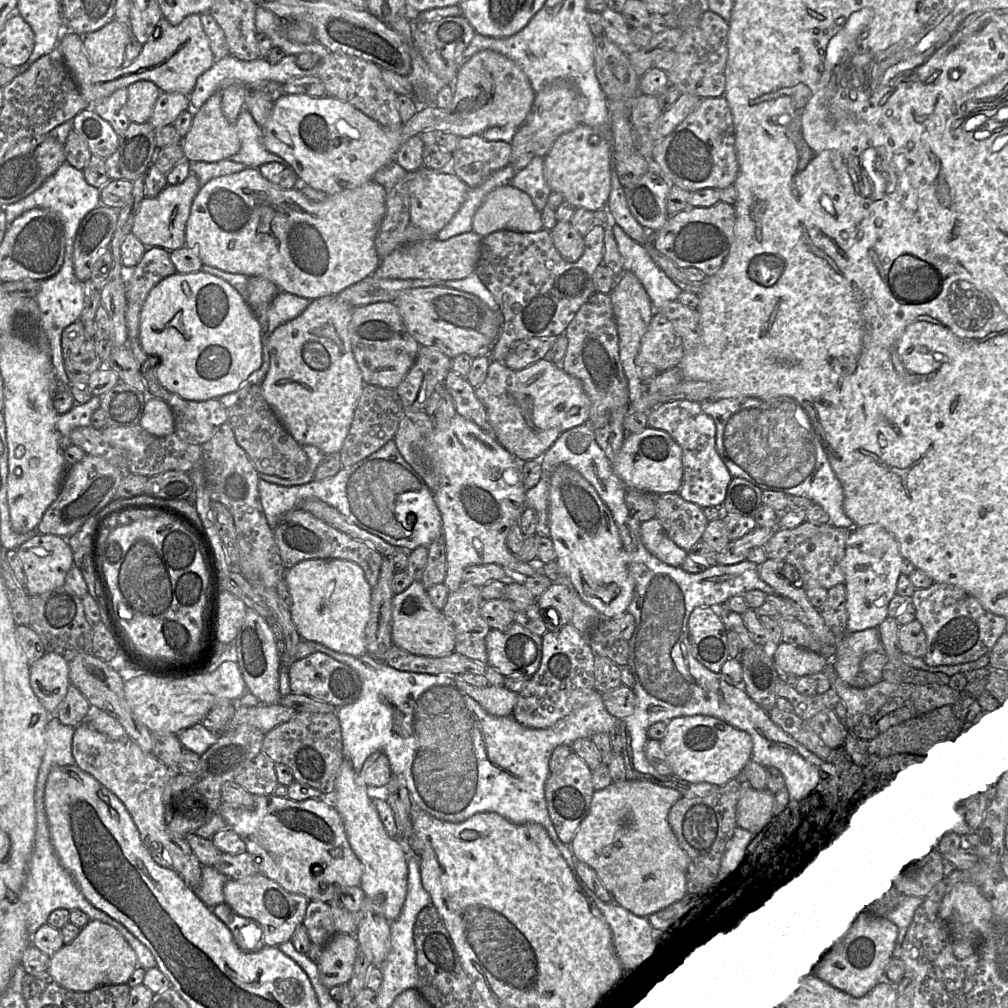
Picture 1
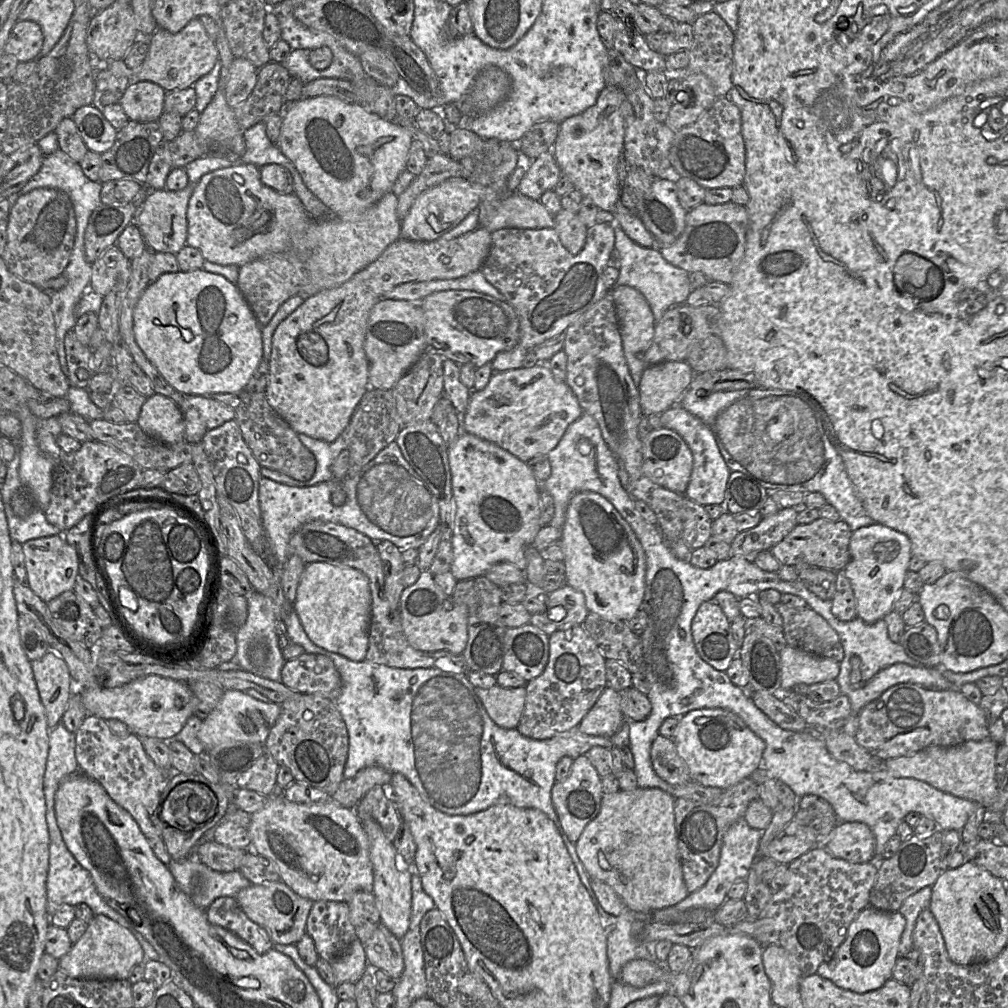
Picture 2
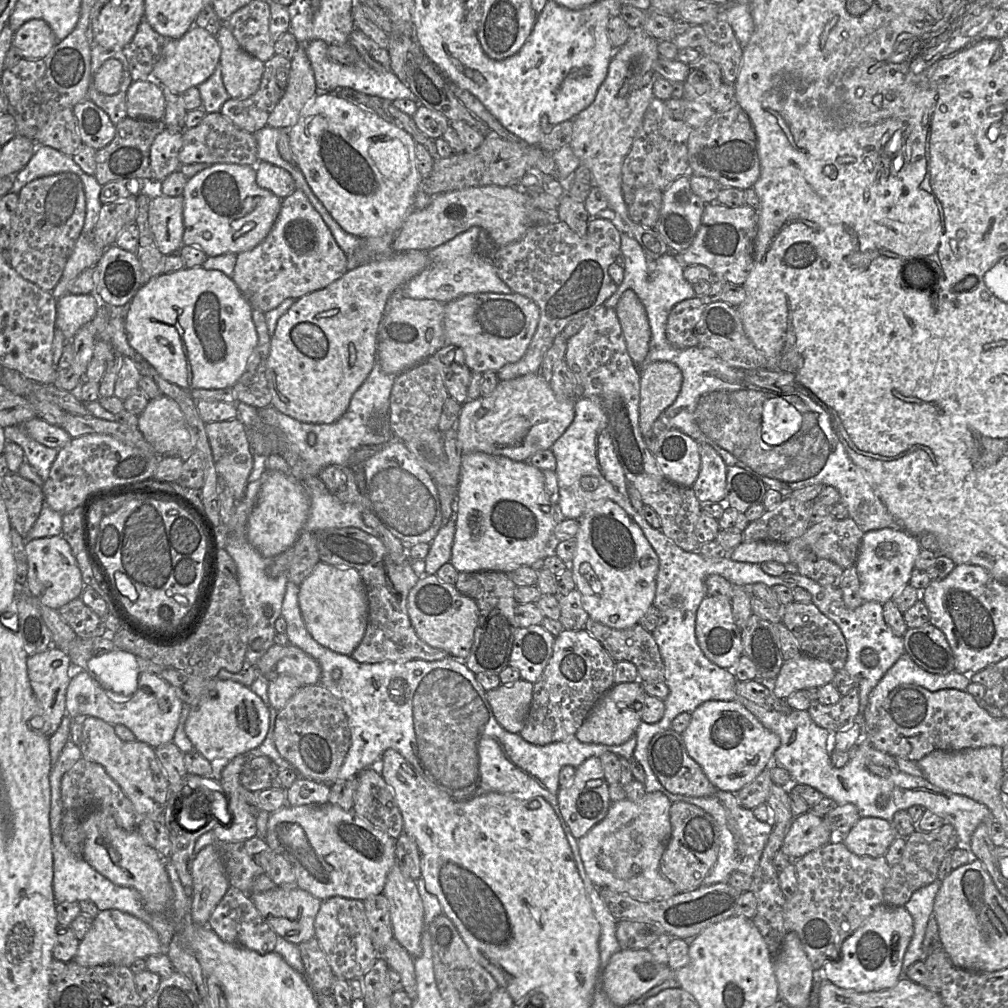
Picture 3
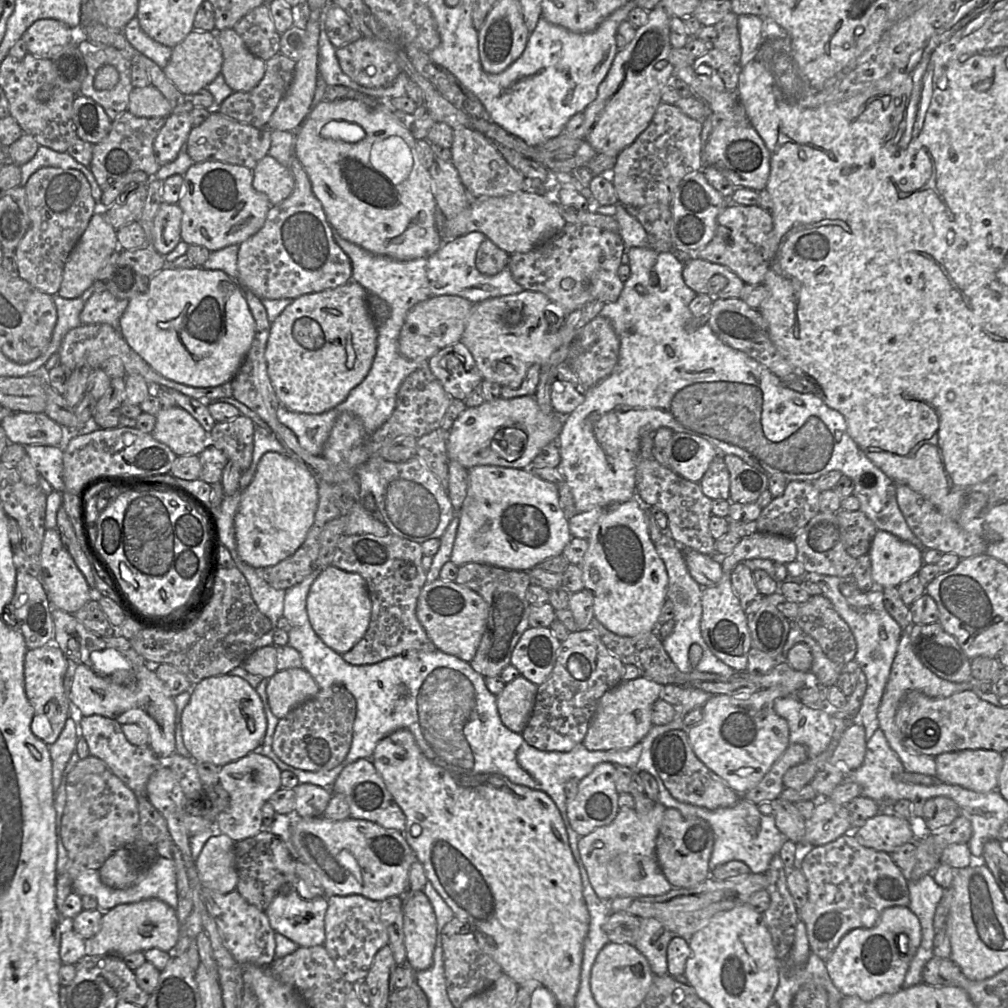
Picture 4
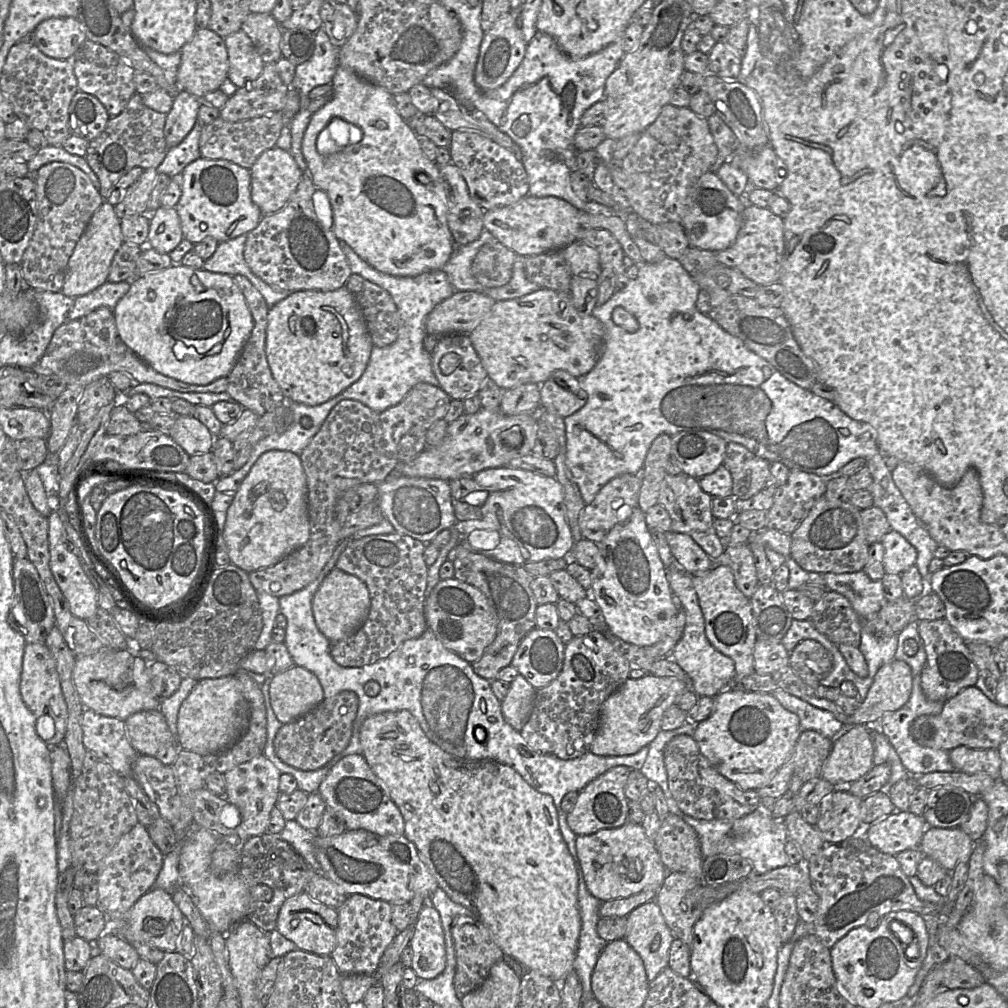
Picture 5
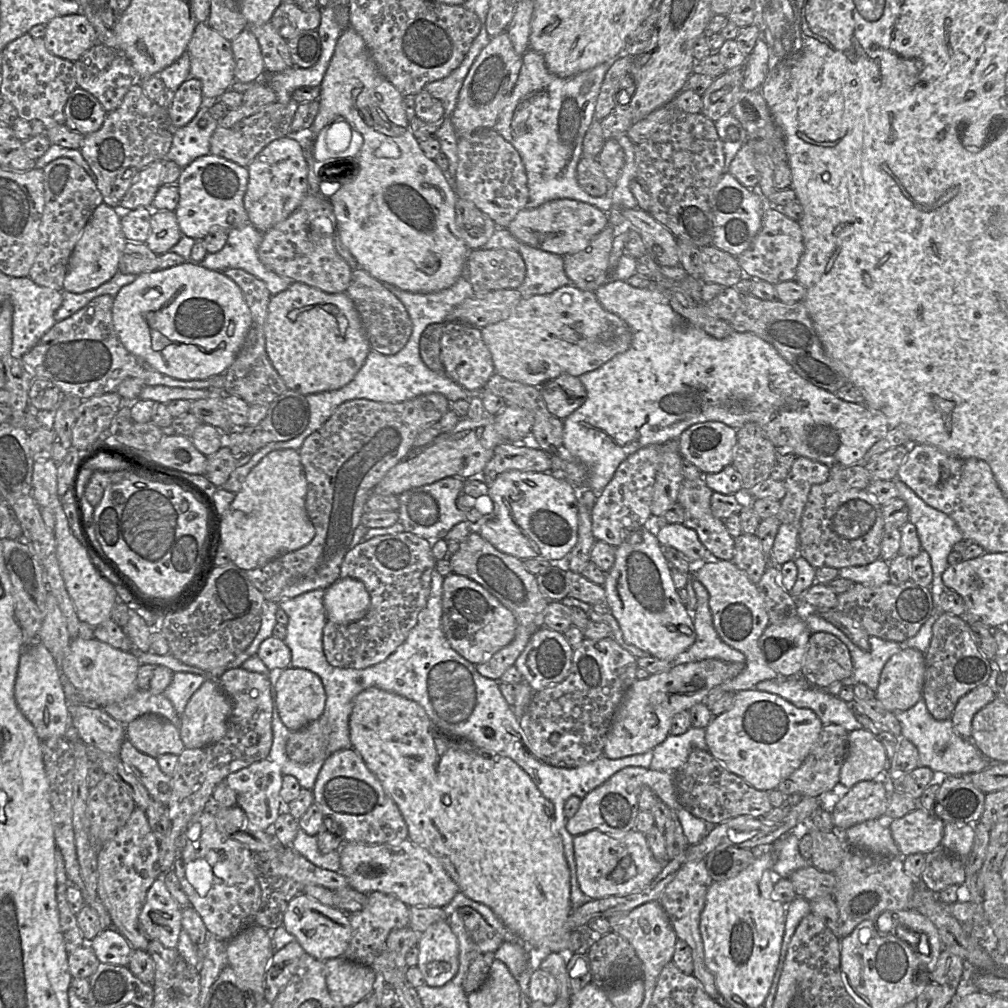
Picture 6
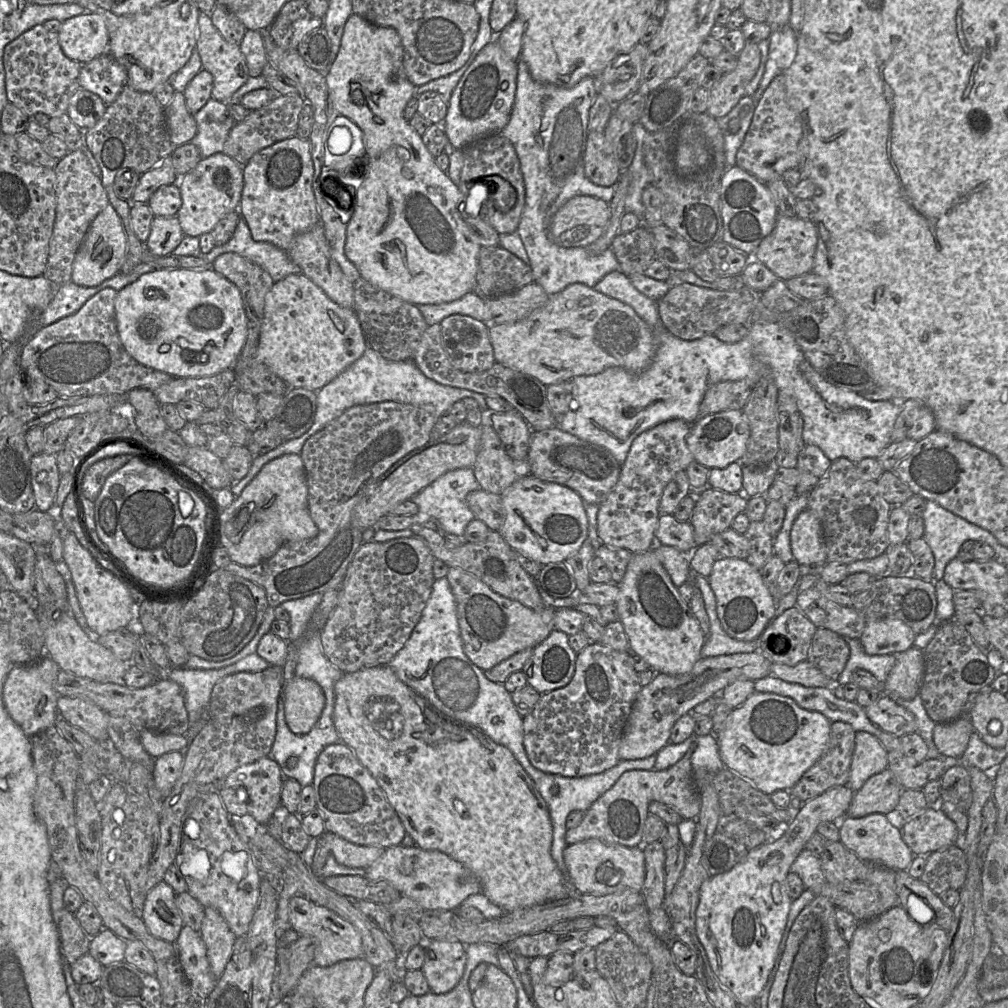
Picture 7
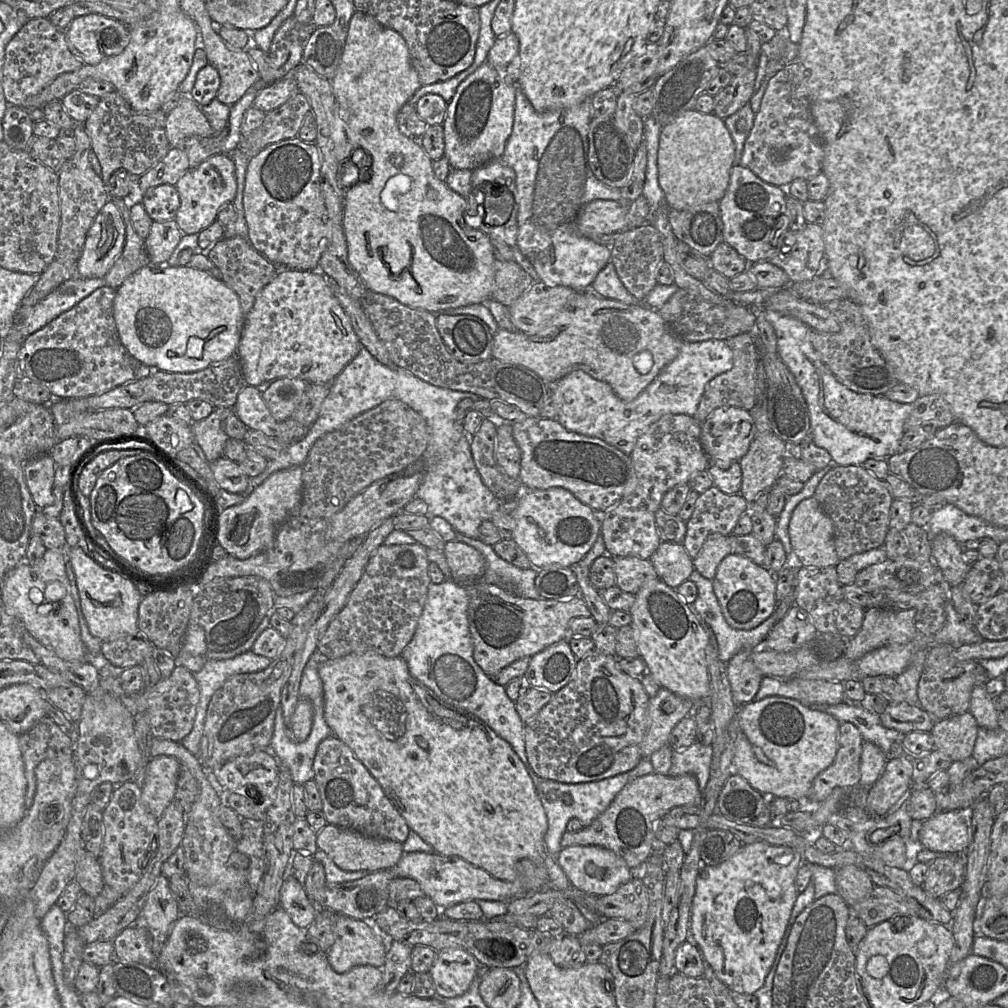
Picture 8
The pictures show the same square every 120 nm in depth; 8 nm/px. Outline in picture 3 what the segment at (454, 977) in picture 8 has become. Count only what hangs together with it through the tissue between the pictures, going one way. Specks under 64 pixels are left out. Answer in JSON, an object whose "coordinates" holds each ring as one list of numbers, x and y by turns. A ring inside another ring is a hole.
{"coordinates":[[396,863,387,875,382,894,389,902,394,938,412,958,419,957,424,909,415,881,405,877]]}

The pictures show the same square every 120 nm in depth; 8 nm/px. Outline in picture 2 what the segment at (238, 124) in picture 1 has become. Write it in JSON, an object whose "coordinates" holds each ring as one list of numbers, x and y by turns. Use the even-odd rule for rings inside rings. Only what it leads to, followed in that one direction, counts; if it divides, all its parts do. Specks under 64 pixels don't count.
{"coordinates":[[264,122,253,125,243,131,245,153,240,163,253,164,258,168,268,164,279,164,289,170,298,172,294,164,270,141]]}

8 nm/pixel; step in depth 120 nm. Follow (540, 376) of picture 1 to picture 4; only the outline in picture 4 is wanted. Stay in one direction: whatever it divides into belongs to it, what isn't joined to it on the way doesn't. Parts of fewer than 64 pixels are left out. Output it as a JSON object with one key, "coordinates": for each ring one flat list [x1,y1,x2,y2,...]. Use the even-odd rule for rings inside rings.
{"coordinates":[[521,396,511,399,499,397,484,401,476,407,466,407,455,419,447,433,446,450,449,460,457,461,464,468,478,465,494,465,508,468,527,469,538,452,547,444,556,442,563,425,563,417,556,412,545,414,537,404,535,396],[517,428,527,435,527,443,521,454,510,456,501,445,504,430]]}

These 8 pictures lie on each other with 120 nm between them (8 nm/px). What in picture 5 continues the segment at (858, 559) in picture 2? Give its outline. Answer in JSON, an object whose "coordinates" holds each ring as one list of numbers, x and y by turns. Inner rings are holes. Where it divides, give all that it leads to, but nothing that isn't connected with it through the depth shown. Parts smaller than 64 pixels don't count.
{"coordinates":[[890,530,880,540,884,547,883,567,885,574,901,575,915,565,917,550,900,533]]}

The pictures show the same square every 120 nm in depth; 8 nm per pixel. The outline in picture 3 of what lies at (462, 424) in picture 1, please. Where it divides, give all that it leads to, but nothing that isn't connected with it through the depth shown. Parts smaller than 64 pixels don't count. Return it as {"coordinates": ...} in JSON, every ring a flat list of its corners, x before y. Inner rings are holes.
{"coordinates":[[483,452,463,453,461,470,457,488,456,499,456,526,451,550,450,563,458,572,498,571,510,572,522,566,538,566,547,555,555,555,555,545,560,542,554,540,553,531,564,518,558,503,552,505,545,490,544,474,538,468,532,466,529,461,518,462,504,456,493,456]]}

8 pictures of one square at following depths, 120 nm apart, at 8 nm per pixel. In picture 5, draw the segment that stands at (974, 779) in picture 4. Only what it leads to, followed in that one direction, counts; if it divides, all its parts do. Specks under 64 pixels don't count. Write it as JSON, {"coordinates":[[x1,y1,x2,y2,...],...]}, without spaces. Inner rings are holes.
{"coordinates":[[958,746,949,751,949,759,957,771,986,773,1000,779,1001,759,997,749,975,749]]}

